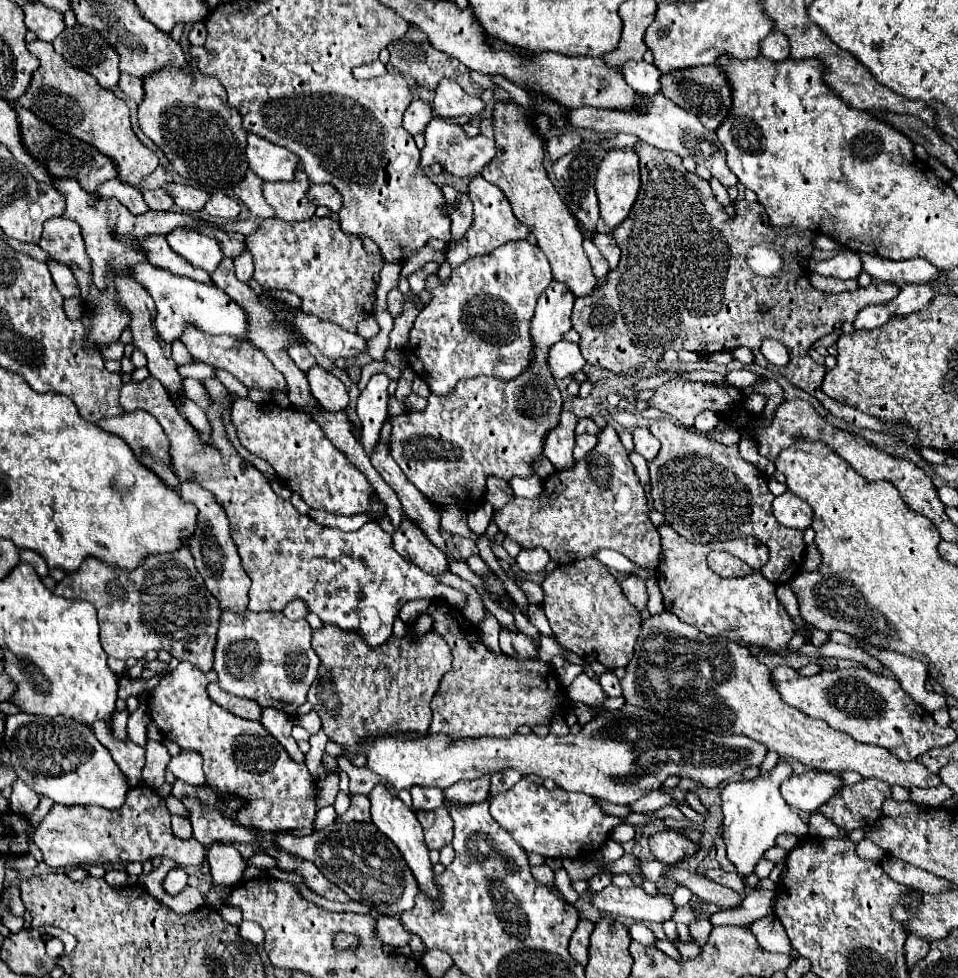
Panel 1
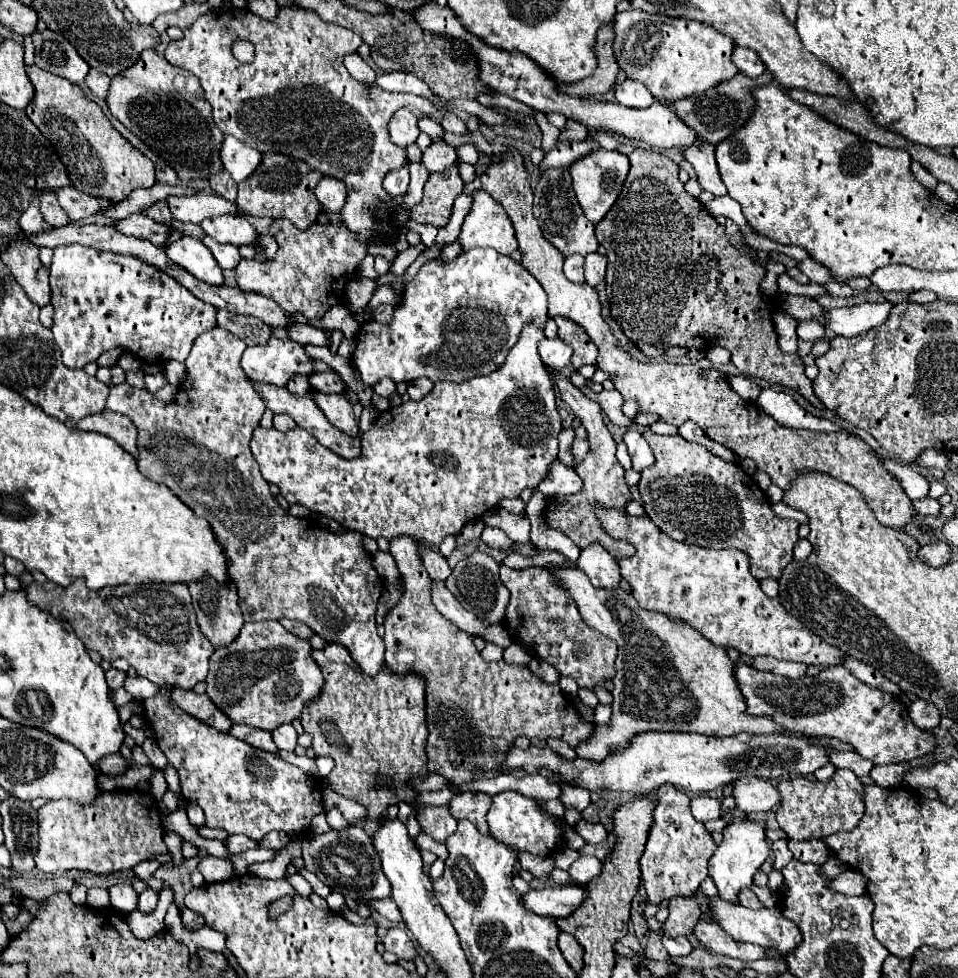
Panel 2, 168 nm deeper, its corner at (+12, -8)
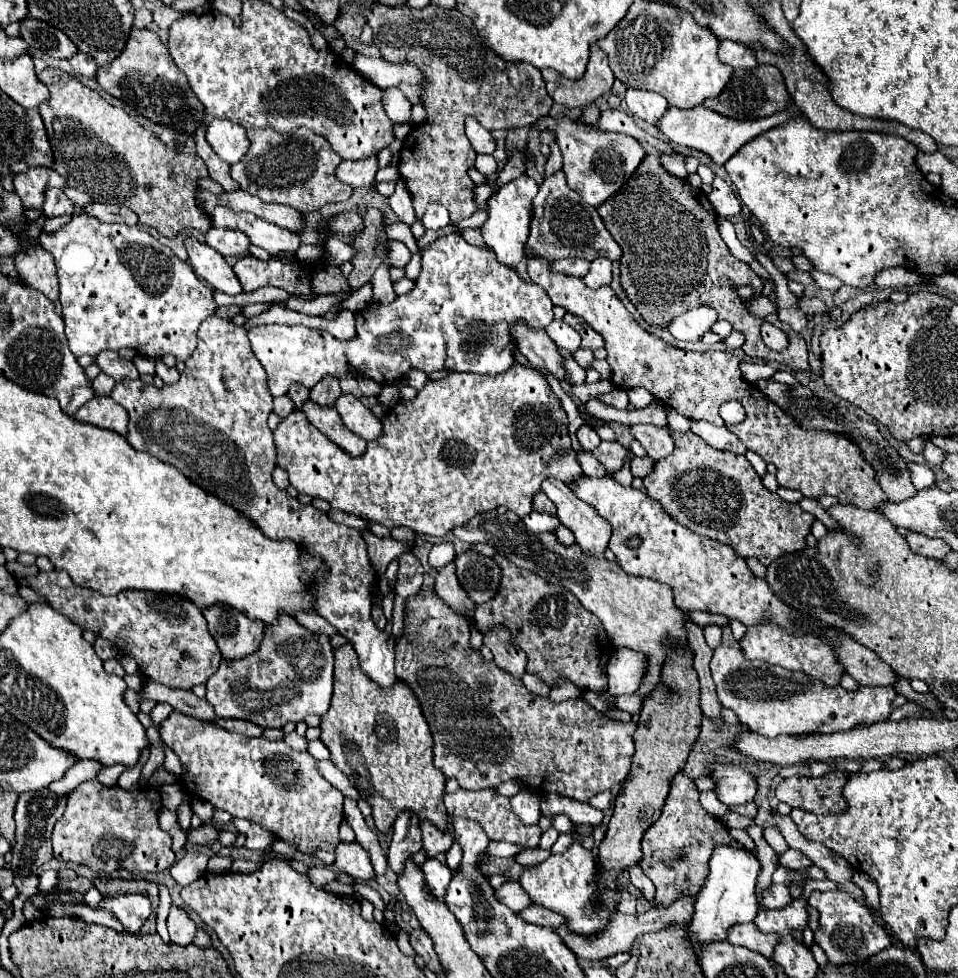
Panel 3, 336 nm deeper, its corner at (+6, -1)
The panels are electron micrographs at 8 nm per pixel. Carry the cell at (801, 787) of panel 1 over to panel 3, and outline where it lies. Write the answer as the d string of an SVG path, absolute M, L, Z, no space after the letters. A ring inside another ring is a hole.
M713 765L713 779L717 781L715 793L727 805L751 803L757 797L759 783L757 777L743 767L731 765Z

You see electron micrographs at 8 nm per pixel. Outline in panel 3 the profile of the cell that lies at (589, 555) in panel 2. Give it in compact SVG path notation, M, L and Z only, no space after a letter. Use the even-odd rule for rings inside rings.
M553 477L545 479L543 481L543 493L555 503L557 515L559 515L561 523L575 533L575 539L577 539L577 545L581 547L581 551L585 555L603 555L605 549L607 549L607 545L609 545L609 539L611 539L611 527L609 527L609 523L591 505L587 505L581 499L577 499L573 495L573 491L563 481L559 481L559 479L553 479Z

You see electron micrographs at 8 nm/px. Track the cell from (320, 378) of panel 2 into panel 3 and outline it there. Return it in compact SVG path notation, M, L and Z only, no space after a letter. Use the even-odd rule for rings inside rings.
M323 377L313 389L311 389L311 399L317 401L319 405L333 405L337 395L341 393L339 381L335 377Z

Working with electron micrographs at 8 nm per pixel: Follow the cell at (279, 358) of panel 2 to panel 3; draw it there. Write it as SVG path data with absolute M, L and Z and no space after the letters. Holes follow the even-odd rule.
M451 233L451 235L445 235L441 239L437 239L431 247L427 247L423 251L423 261L421 261L421 273L415 281L415 287L411 293L407 295L401 295L397 297L393 303L387 303L387 305L381 305L381 303L371 303L367 305L363 311L357 311L357 333L351 341L345 341L341 343L339 339L335 339L331 333L327 331L319 331L319 329L309 329L309 327L303 327L303 325L255 325L249 329L249 341L251 341L251 349L253 349L253 355L259 359L259 363L265 367L267 371L267 377L269 377L269 391L273 397L279 397L279 395L285 395L289 385L291 383L303 383L307 389L311 389L319 379L323 379L325 375L345 375L347 373L347 363L353 365L353 369L357 373L363 373L367 377L371 377L373 381L377 383L395 383L399 379L403 379L411 369L419 369L419 371L425 371L425 373L431 373L431 371L465 371L465 373L501 373L501 371L507 371L507 367L511 367L515 363L515 351L517 351L517 339L513 337L511 333L511 325L517 323L517 321L523 321L529 329L545 329L551 321L553 321L553 303L547 295L547 291L539 285L535 285L533 281L525 281L515 269L511 267L505 267L497 261L495 253L491 247L475 247L475 245L469 245L459 233Z

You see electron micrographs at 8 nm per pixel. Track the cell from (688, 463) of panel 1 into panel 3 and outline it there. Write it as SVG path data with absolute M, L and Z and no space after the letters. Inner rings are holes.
M669 429L669 435L673 435L671 439L675 443L673 453L667 455L665 459L655 461L651 473L643 477L643 485L647 489L647 495L659 501L665 513L669 513L677 523L681 523L683 527L691 529L697 535L731 545L735 553L741 555L743 559L757 557L763 565L771 565L777 557L805 547L805 537L809 535L809 527L815 521L815 517L801 511L797 503L783 501L777 493L769 491L743 455L717 451L691 431Z

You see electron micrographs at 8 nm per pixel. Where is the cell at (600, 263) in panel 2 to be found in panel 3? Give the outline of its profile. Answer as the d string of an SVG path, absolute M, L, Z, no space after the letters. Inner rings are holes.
M597 257L595 261L591 261L591 269L583 277L583 281L591 289L597 289L601 285L609 285L611 283L611 261L605 257Z

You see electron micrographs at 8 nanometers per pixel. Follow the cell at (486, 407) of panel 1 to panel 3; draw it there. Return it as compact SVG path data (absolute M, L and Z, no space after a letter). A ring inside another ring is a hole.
M515 363L513 367L509 367L503 373L497 375L473 375L473 373L449 373L447 377L439 379L439 381L429 381L419 393L417 397L411 399L401 399L395 407L391 407L387 411L387 415L381 419L383 425L383 435L369 441L367 443L367 451L361 457L351 457L347 451L343 451L341 447L337 447L327 435L323 435L317 427L313 427L305 415L301 411L293 411L289 417L285 417L279 427L273 431L273 439L275 439L275 447L277 447L277 465L281 469L285 469L289 473L289 481L291 485L305 495L311 495L313 499L323 499L327 501L333 509L341 509L345 513L369 519L373 523L379 523L387 529L393 527L409 527L415 533L423 533L423 535L431 535L431 537L445 537L447 533L451 533L455 527L465 525L475 513L483 513L483 511L493 511L499 505L505 505L509 511L517 513L521 519L525 515L529 515L531 509L531 501L533 495L541 491L541 483L547 477L557 477L565 483L577 479L577 475L581 475L581 467L575 459L575 451L571 447L571 439L569 439L569 421L567 421L567 413L561 407L561 401L557 399L557 395L553 393L551 385L547 383L547 377L531 367L519 365Z

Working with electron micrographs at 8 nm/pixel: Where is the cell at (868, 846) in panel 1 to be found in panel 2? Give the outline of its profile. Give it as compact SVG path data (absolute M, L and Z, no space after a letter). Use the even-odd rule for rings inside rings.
M837 857L829 858L829 860L820 866L820 872L828 878L835 878L835 876L848 869L849 866L843 864Z

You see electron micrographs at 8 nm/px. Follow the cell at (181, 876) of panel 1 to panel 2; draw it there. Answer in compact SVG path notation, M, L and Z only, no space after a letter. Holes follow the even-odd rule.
M147 888L145 892L139 894L139 902L137 902L137 910L143 912L143 914L149 914L153 912L153 908L157 906L157 900L159 900L159 894L153 892L151 888Z

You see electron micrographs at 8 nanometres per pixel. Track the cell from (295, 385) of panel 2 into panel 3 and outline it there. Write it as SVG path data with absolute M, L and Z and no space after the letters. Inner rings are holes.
M293 383L293 385L289 387L287 395L293 399L295 409L299 409L299 407L301 407L301 403L305 403L305 401L309 399L309 389L305 389L301 383Z

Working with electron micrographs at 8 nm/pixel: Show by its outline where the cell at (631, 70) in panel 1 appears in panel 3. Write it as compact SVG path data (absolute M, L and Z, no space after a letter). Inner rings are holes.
M631 87L625 93L625 103L631 113L635 113L637 117L641 117L643 121L647 121L651 125L655 125L657 119L661 119L661 115L669 107L669 103L661 95L657 95L653 91L631 89Z

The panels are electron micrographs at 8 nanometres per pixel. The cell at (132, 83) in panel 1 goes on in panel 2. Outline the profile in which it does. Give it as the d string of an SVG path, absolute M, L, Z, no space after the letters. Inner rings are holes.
M91 68L89 74L87 74L87 82L85 82L85 84L87 84L87 88L89 88L99 100L105 100L107 90L109 90L109 82L111 82L109 76L105 76L103 72Z

